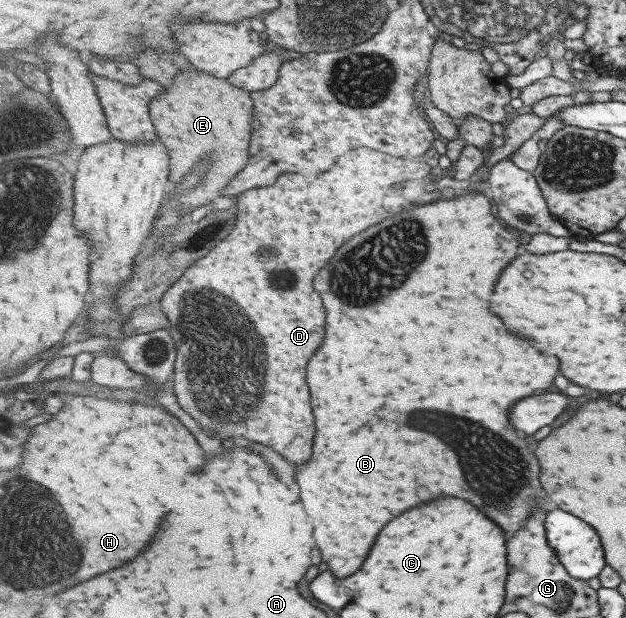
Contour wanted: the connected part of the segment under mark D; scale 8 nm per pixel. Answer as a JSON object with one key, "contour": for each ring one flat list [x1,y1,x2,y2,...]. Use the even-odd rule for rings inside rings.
{"contour":[[358,148,358,150,352,150,352,152,344,154,340,158,340,162,332,170,328,170,324,174,314,174,314,176,282,174,272,188,258,188,258,190,246,192,238,202,238,224,236,224,234,232,220,246,216,246,208,254,208,258,202,258,196,264,192,264,184,272,184,276,180,276,180,280,172,284,160,300,160,305,170,319,169,332,174,338,178,350,177,364,171,386,174,389,174,394,178,397,180,406,192,418,196,418,206,430,212,430,216,438,222,438,222,440,226,440,226,438,244,438,244,440,262,442,266,446,272,446,276,452,286,456,290,462,306,464,306,460,312,458,314,434,316,434,316,422,314,422,314,412,312,412,312,396,310,396,310,386,308,386,306,374,308,374,310,358,316,354,316,350,322,346,322,342,326,338,326,308,324,308,324,302,322,302,320,294,314,290,314,278,334,258,334,254,338,252,340,246,344,246,356,234,360,234,360,232,364,232,364,230,368,230,368,228,372,228,372,226,386,220,386,208,382,204,384,204,384,196,386,196,388,188,392,188,398,182,424,178,424,176,430,174,432,167,431,164,426,164,423,155,414,158,398,158,371,148],[220,298,222,298,224,312,242,314,242,316,222,316]]}

